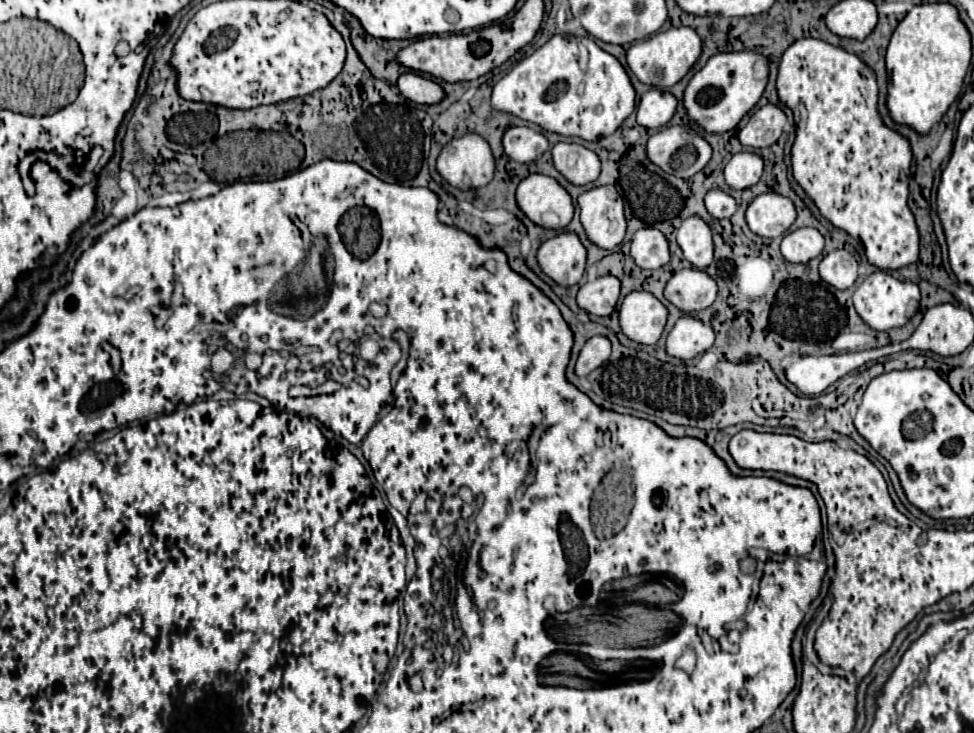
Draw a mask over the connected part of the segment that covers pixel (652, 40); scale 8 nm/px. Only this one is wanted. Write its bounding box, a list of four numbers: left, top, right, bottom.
[626,28,702,90]

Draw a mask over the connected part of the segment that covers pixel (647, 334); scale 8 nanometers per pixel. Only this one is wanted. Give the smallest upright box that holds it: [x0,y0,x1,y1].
[618,292,668,344]

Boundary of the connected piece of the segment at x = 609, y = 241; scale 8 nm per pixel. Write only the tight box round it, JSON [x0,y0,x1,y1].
[578,186,624,250]

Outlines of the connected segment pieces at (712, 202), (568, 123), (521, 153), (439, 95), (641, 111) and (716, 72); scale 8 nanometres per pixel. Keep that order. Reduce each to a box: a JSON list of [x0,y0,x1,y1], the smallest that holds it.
[[704,190,736,218],[490,34,636,142],[504,128,548,164],[396,72,444,104],[636,88,676,128],[684,52,768,134]]

